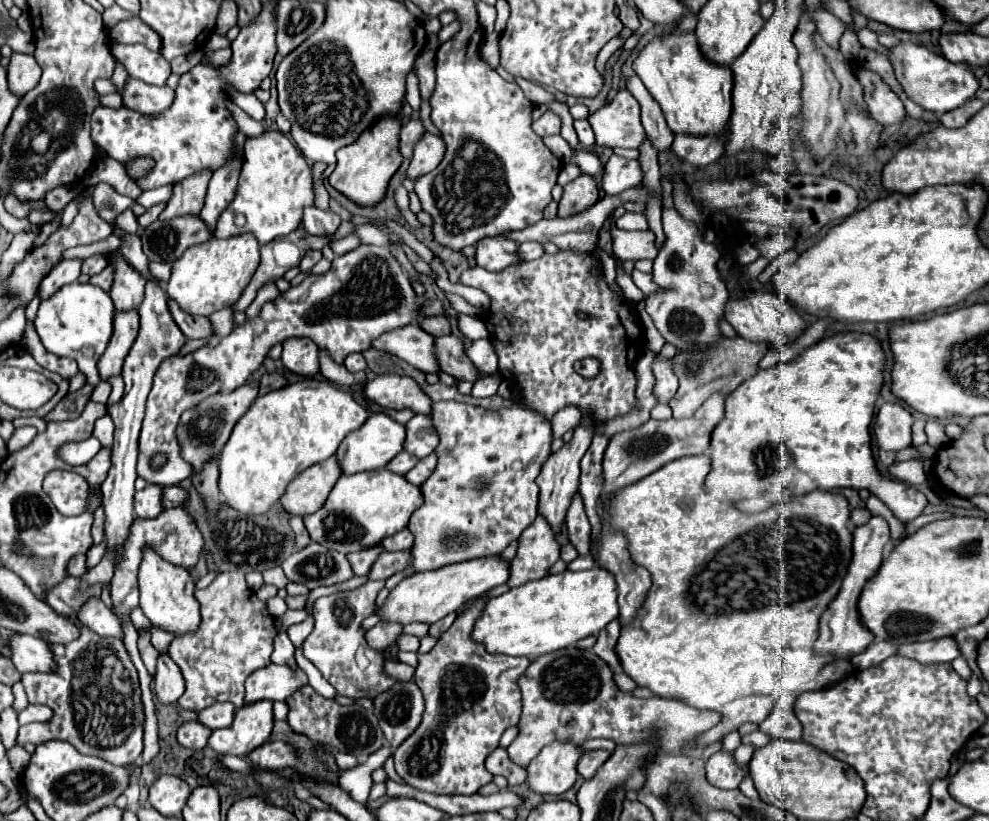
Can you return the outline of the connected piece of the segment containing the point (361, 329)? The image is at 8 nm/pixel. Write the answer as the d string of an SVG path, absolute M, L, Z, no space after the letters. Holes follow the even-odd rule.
M360 245L354 251L336 257L328 273L308 275L300 285L280 293L278 299L262 307L260 315L246 319L242 325L234 325L232 333L222 337L218 347L202 347L188 355L176 353L160 363L146 401L146 415L138 437L138 477L146 483L164 487L178 485L190 477L192 465L180 457L180 443L176 439L180 415L186 409L196 407L208 395L234 391L244 385L262 365L272 345L290 337L308 337L336 363L344 363L350 353L370 349L372 341L384 331L410 325L418 321L420 315L422 309L408 275L394 257L384 257L384 247ZM152 451L164 451L170 469L152 471L152 467L148 467L148 455L152 455Z

